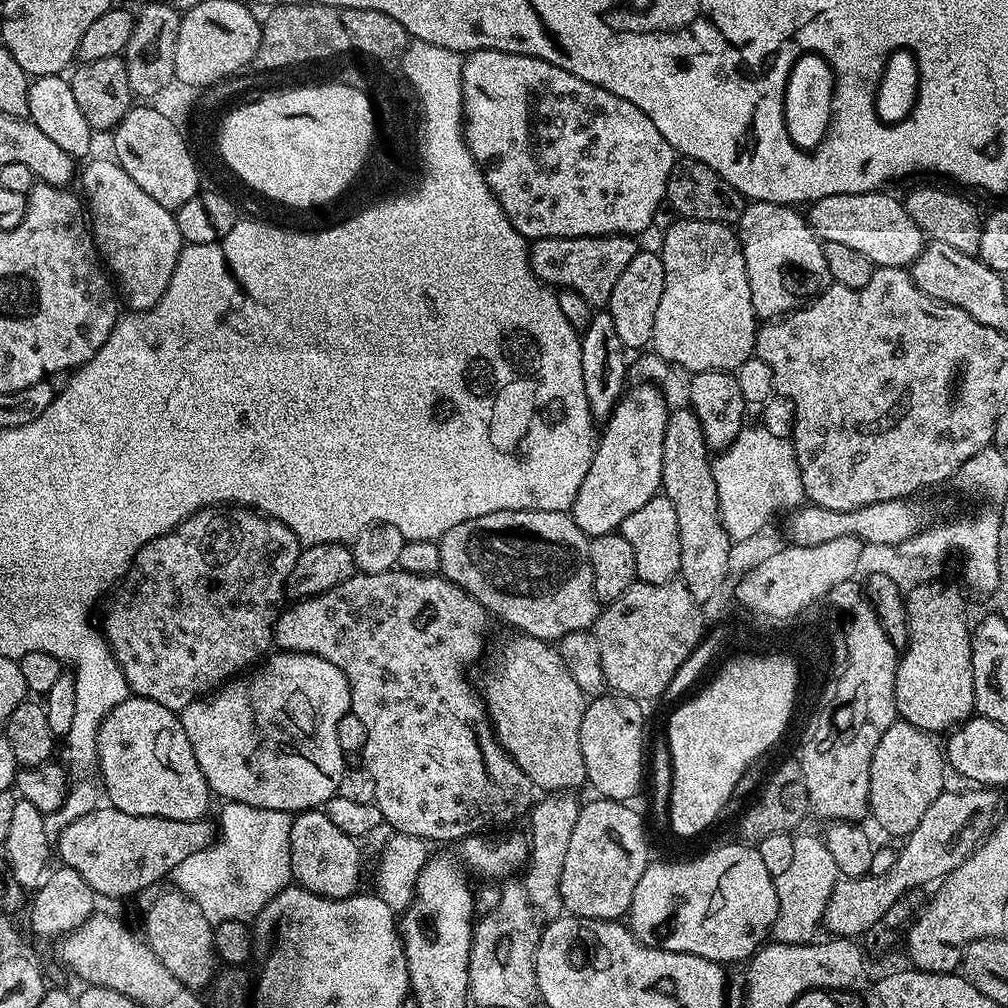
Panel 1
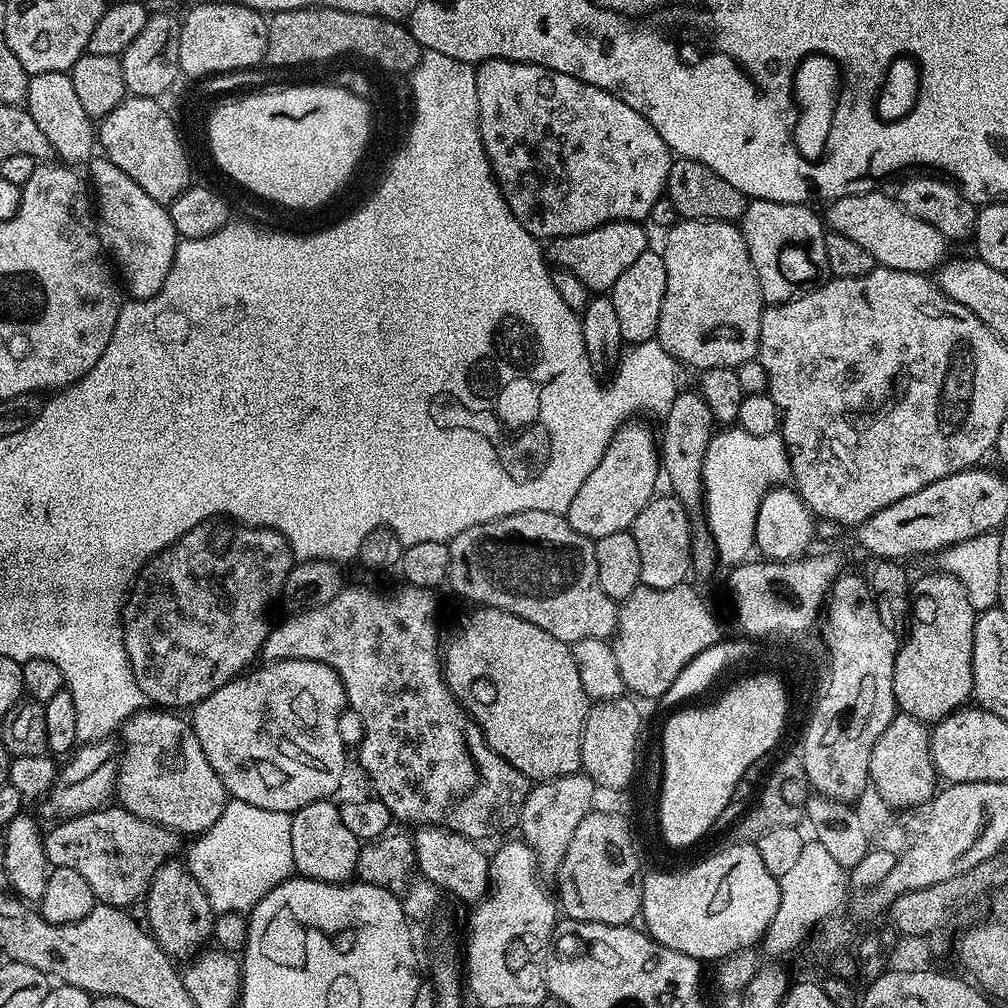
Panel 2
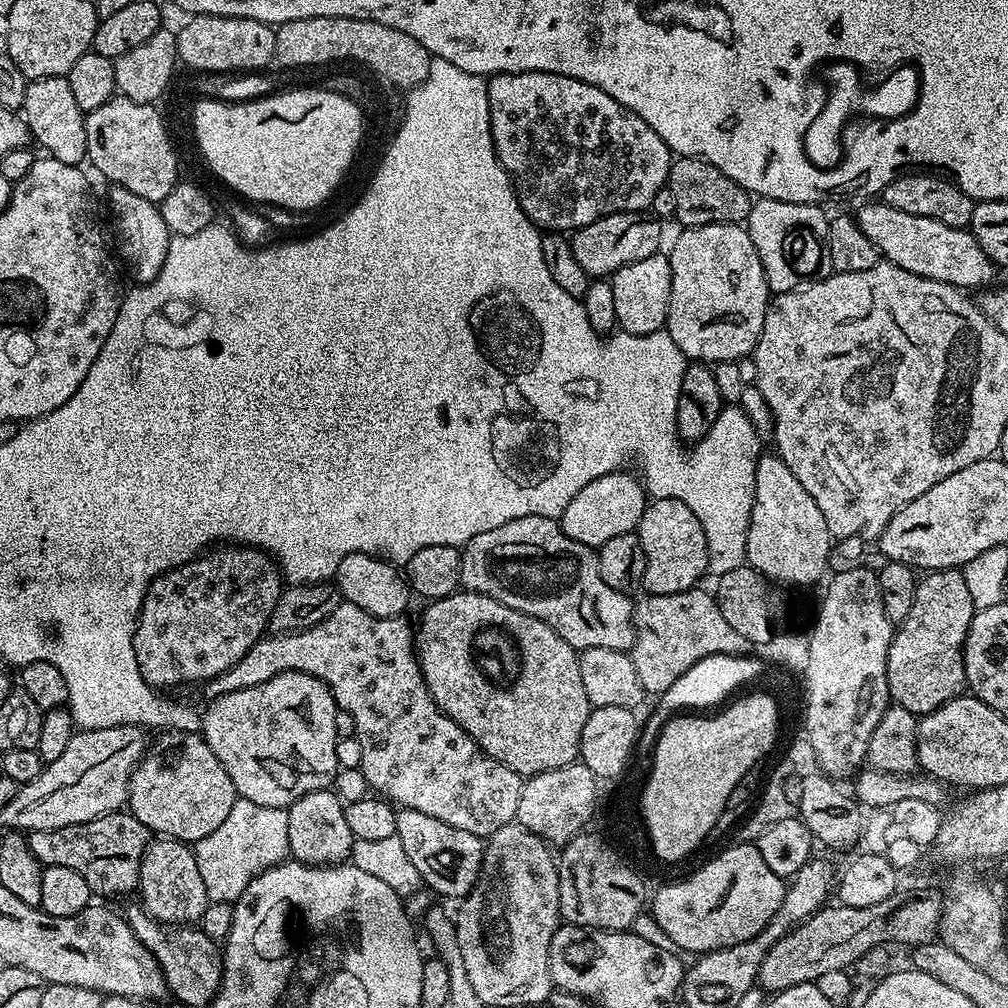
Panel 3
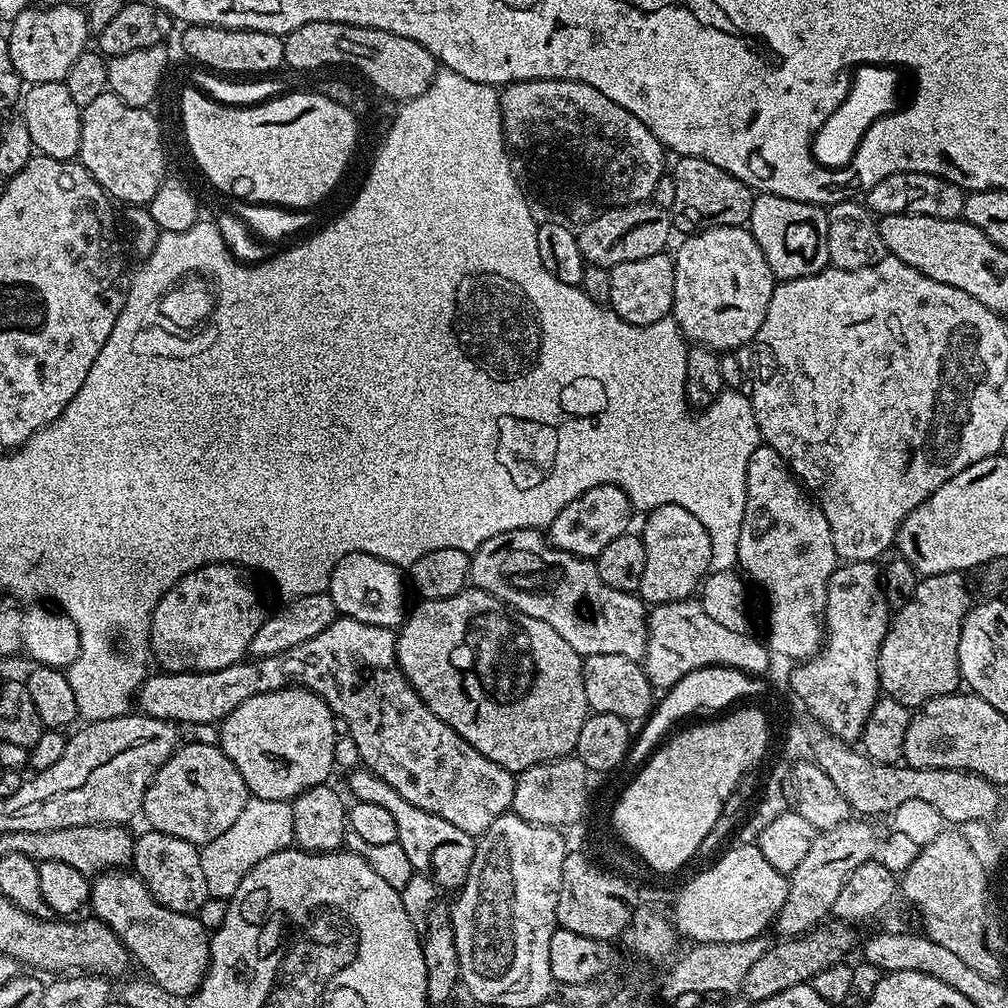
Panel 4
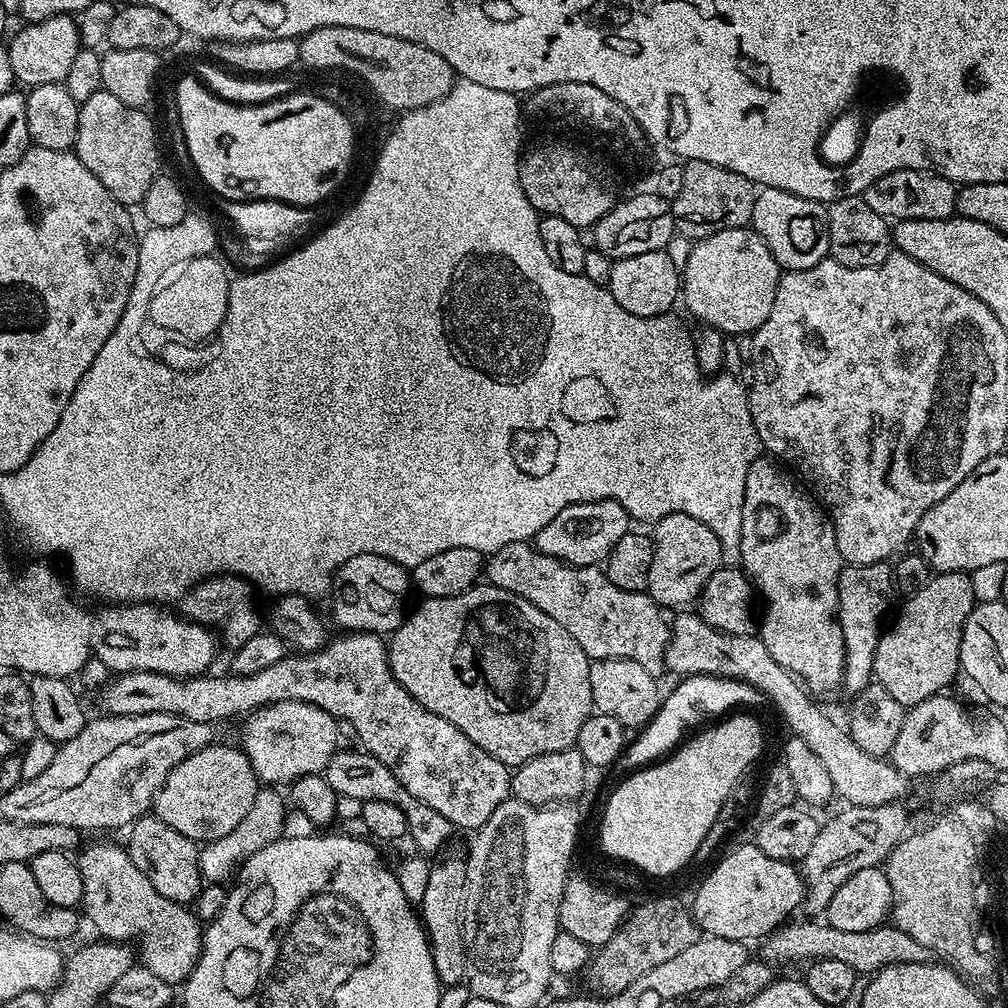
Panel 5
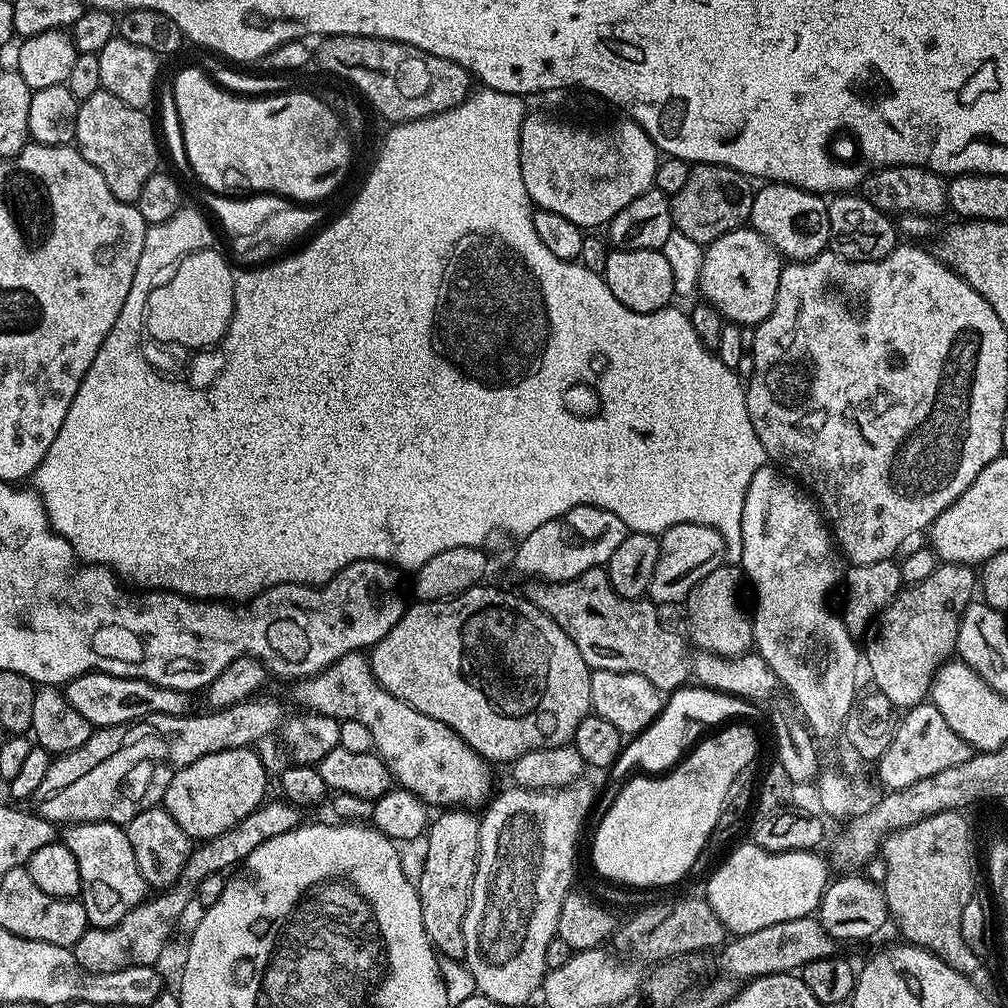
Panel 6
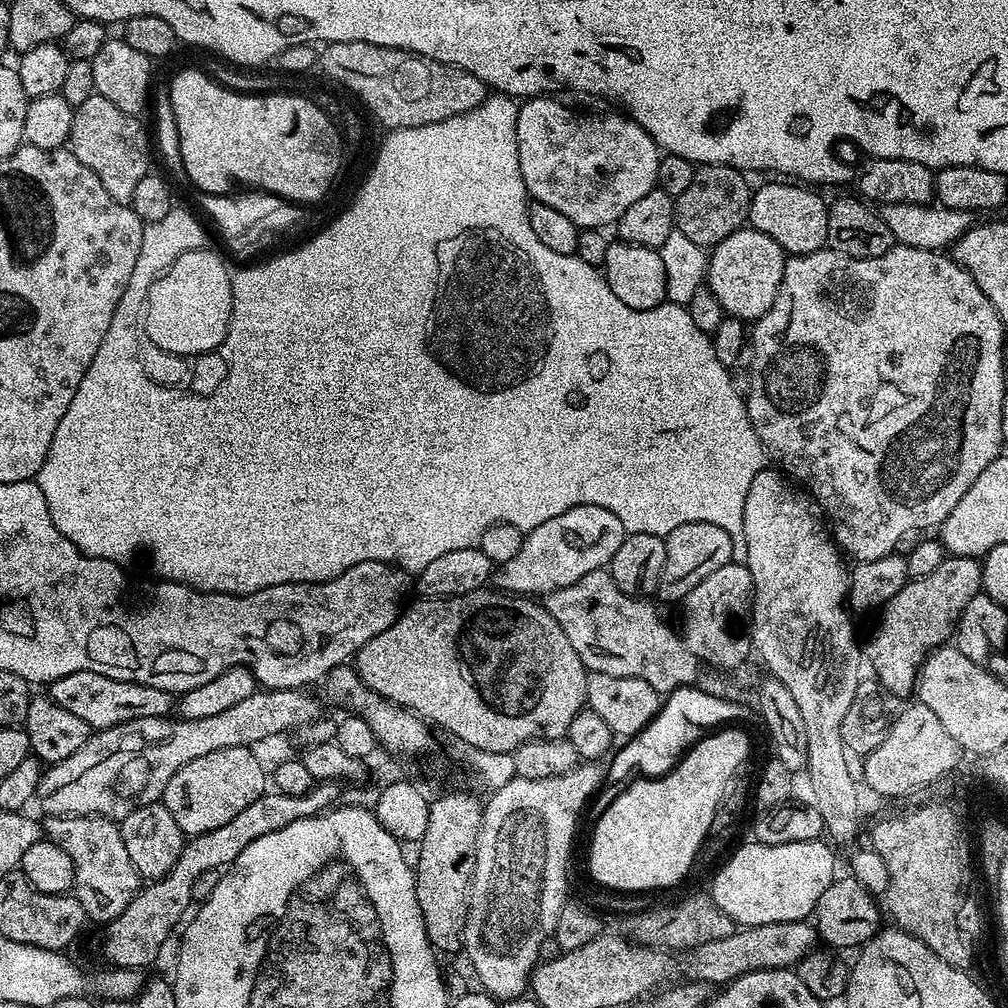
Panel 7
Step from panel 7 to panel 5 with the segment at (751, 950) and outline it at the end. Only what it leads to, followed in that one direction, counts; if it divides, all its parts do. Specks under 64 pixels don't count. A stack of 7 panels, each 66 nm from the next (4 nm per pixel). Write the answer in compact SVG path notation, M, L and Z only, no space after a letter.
M820 918L801 919L785 922L763 937L759 945L761 946L759 955L769 962L777 962L776 960L811 962L822 958L838 958L838 962L846 962L846 966L854 966L858 974L864 974L864 972L875 974L891 964L927 964L934 956L925 944L910 938L906 930L895 926L881 926L861 932L851 932L838 930Z

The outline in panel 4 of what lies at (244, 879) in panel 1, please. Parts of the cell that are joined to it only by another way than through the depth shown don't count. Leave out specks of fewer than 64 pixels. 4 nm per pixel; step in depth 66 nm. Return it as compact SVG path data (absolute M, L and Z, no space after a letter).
M251 797L241 814L238 814L234 825L201 847L202 872L206 876L209 897L231 899L249 870L270 854L291 847L294 841L291 803Z

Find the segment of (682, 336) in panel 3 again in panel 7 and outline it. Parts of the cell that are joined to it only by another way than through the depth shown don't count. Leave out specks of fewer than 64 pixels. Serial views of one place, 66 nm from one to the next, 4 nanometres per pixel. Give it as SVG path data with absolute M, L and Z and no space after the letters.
M751 226L740 228L711 249L707 257L706 286L718 298L728 316L755 322L774 306L778 286L784 273L784 249L766 234Z

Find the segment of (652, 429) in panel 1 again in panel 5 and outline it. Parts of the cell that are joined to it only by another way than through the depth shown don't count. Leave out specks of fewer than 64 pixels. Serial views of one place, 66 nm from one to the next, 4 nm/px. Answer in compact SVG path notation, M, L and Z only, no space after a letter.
M595 500L585 504L566 506L558 518L546 522L542 530L534 538L534 546L539 552L545 552L570 564L581 568L587 564L599 565L607 560L610 550L614 550L618 538L630 531L630 517L625 508L613 500Z

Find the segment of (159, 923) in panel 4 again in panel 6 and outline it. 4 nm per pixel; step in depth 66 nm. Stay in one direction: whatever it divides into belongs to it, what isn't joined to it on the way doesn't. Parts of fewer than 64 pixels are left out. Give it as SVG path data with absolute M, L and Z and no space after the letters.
M90 822L65 827L62 842L78 861L80 875L80 895L78 897L86 910L86 918L93 928L109 928L122 918L131 908L143 904L149 895L150 886L134 862L134 846L130 846L127 831L119 824L110 822Z

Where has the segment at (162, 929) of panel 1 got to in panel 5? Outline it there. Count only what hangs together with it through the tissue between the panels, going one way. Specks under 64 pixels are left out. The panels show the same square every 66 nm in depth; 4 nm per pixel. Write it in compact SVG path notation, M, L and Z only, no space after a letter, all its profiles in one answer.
M145 814L131 825L127 833L126 847L128 856L150 878L150 886L158 890L166 898L170 898L176 904L191 905L200 893L202 877L200 873L201 845L195 840L186 838L186 834L178 834L174 826L166 826L154 814Z

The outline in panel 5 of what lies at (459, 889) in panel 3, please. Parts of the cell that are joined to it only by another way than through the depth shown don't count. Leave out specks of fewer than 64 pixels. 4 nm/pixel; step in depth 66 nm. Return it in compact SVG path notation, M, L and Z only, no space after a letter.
M337 750L322 774L328 779L332 789L336 791L337 797L344 799L345 796L346 799L356 800L355 802L360 804L394 802L394 806L398 806L398 810L402 810L402 814L406 814L408 834L412 836L421 853L431 854L430 852L438 851L451 838L452 832L454 833L452 823L446 818L442 818L442 814L438 814L438 810L418 802L418 798L414 798L414 794L410 794L406 790L406 786L402 786L402 782L398 782L398 778L394 778L394 770L390 770L390 766L378 762L378 758L374 758L366 751Z

